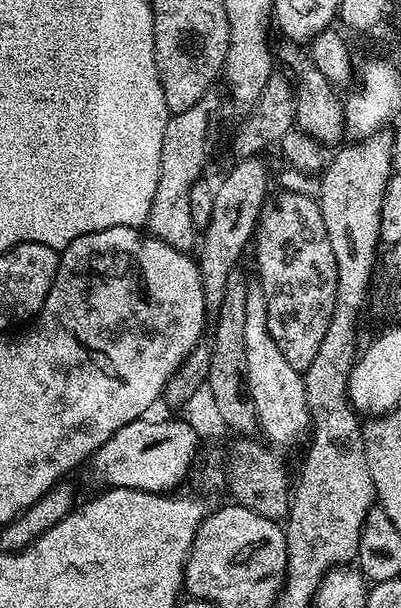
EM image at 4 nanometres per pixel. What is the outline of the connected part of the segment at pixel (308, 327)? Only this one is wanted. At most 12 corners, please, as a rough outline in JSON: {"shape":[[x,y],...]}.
{"shape":[[282,190],[257,221],[267,329],[304,373],[337,300],[320,202]]}

